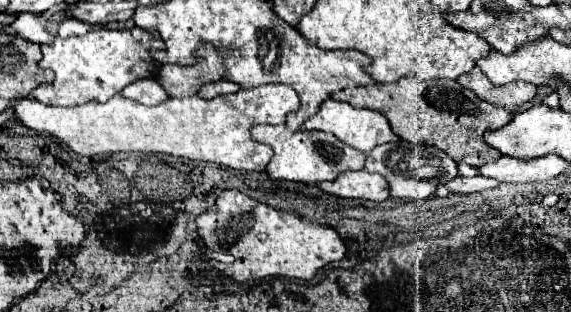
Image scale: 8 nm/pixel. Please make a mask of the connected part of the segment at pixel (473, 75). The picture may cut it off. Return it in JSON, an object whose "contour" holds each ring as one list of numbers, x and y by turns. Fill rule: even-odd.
{"contour":[[476,66,472,72,462,74,458,78,458,84,464,88,470,88,480,100,490,102,494,106,504,106,506,110,516,110,518,106,530,102,536,96,536,86,530,82,510,82,506,86,494,86]]}

